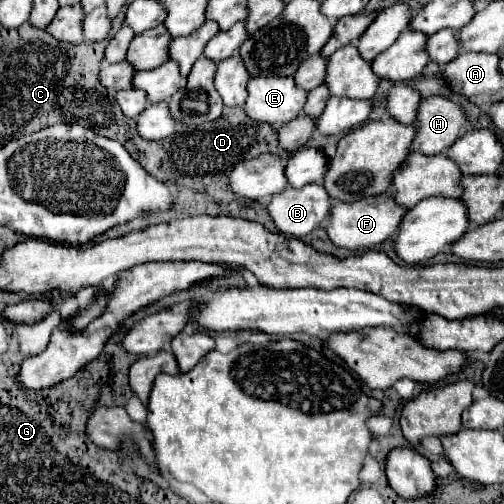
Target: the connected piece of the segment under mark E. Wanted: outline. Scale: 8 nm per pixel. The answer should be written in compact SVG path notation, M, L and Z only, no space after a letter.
M251 78L247 82L247 102L245 114L255 122L271 124L275 130L281 128L285 122L297 118L301 114L301 106L305 104L305 90L297 90L293 78Z

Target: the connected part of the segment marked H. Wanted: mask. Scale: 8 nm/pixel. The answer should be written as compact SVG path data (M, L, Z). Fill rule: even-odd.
M429 96L417 108L417 134L411 142L411 152L443 154L467 126L467 116L461 106L443 96Z

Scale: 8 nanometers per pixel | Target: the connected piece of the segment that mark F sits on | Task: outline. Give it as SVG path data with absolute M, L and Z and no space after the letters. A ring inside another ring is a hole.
M385 194L357 200L351 204L333 202L325 230L335 246L349 250L365 250L391 238L397 232L397 222L401 222L401 214L405 214L405 210L397 210L397 206L389 206L389 198L385 198Z

